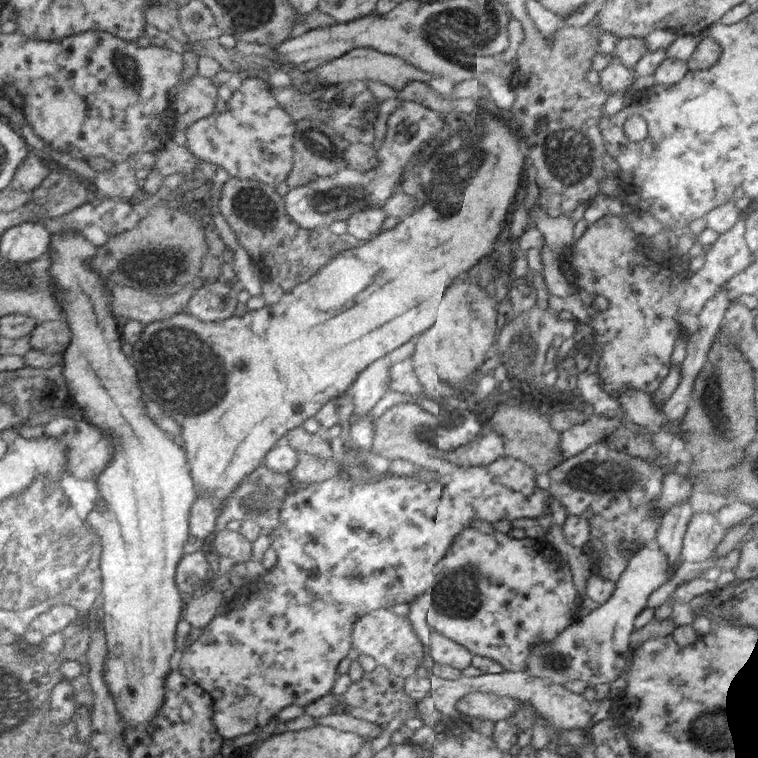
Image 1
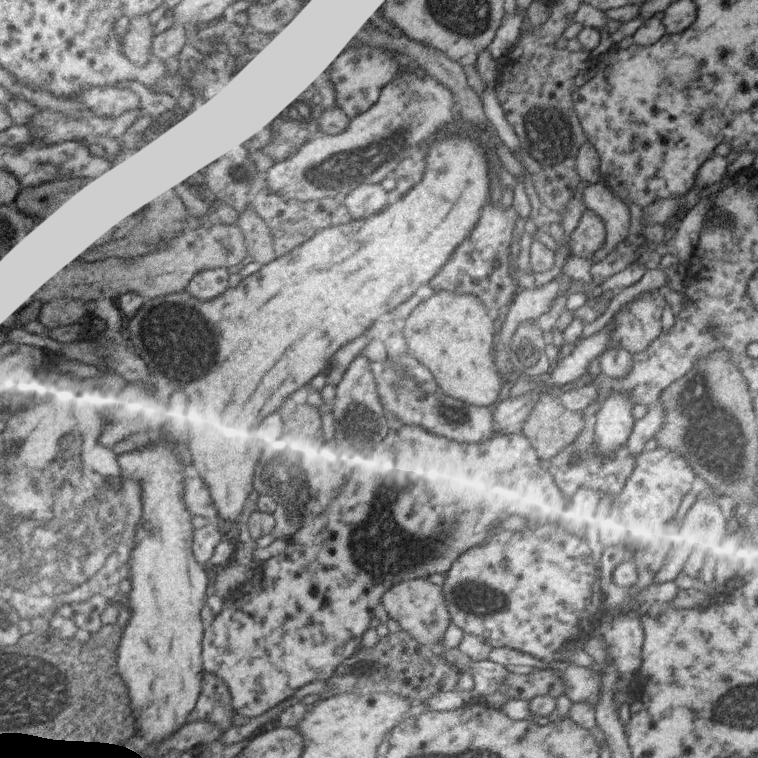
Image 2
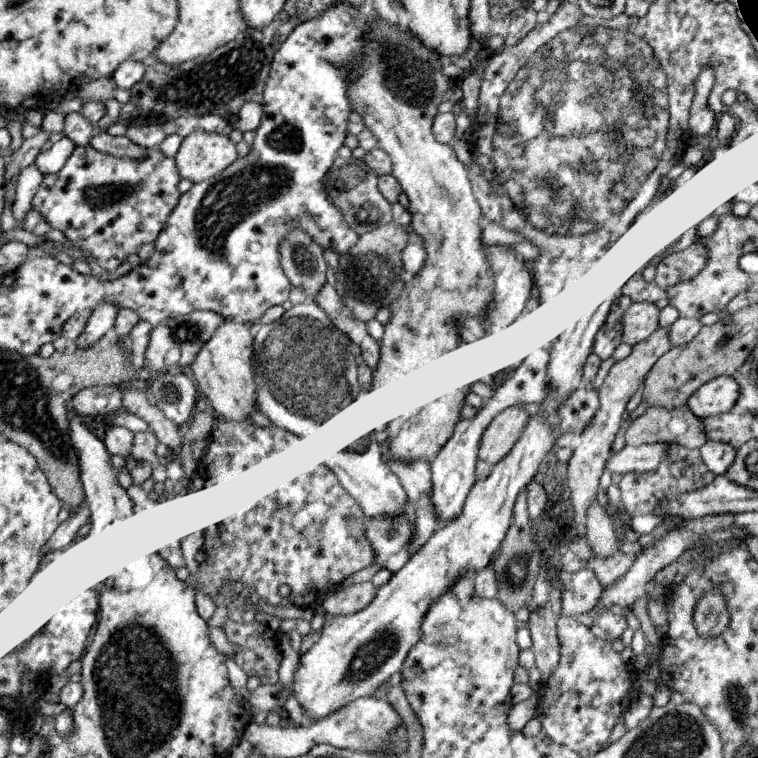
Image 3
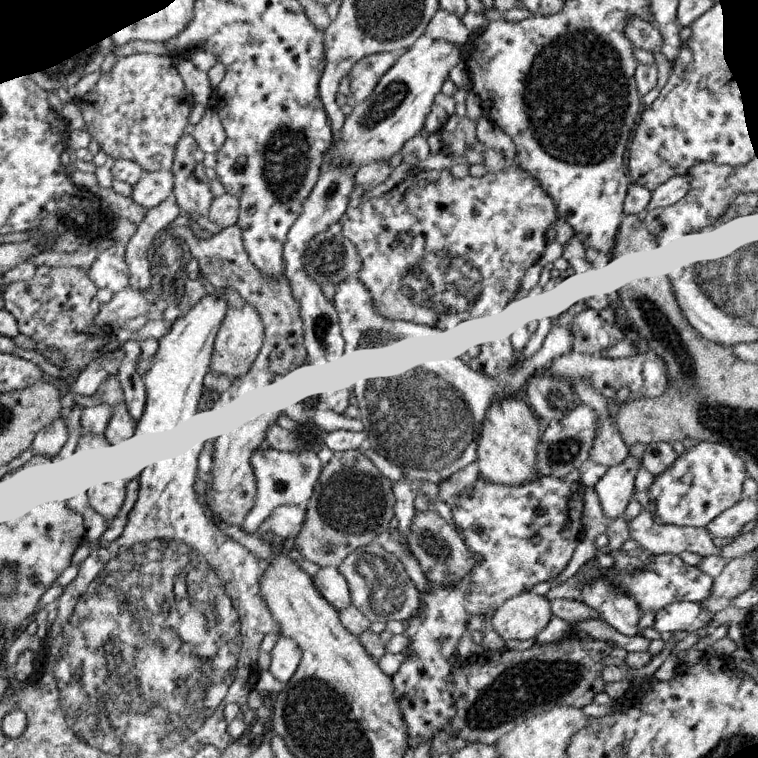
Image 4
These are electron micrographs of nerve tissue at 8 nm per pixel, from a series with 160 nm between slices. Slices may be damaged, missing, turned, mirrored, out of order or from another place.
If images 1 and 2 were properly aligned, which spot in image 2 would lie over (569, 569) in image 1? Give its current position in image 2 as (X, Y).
(587, 552)

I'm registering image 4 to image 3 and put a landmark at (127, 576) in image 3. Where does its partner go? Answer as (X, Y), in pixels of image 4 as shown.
(599, 207)

